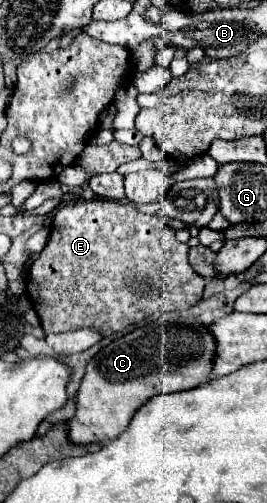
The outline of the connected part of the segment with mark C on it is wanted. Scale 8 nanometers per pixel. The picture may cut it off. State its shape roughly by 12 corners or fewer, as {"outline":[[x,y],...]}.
{"outline":[[198,316],[142,326],[86,366],[74,444],[106,444],[152,396],[210,380]]}

